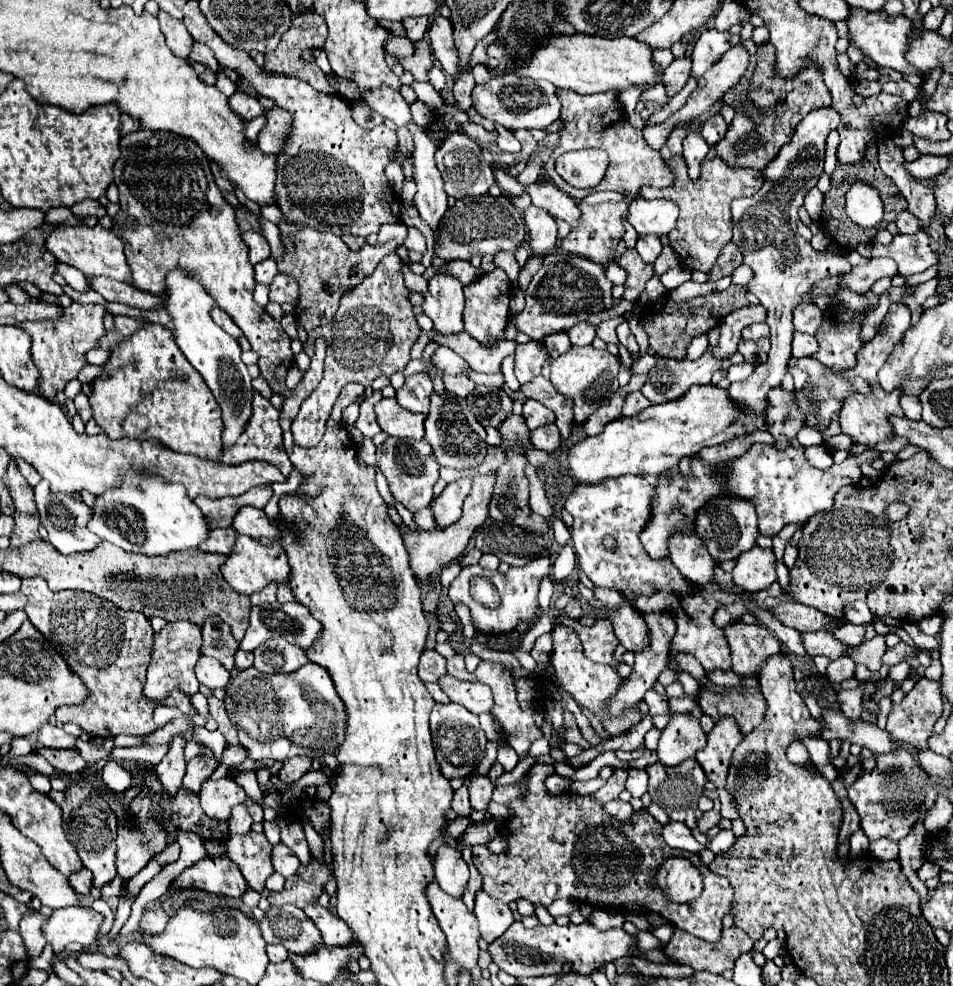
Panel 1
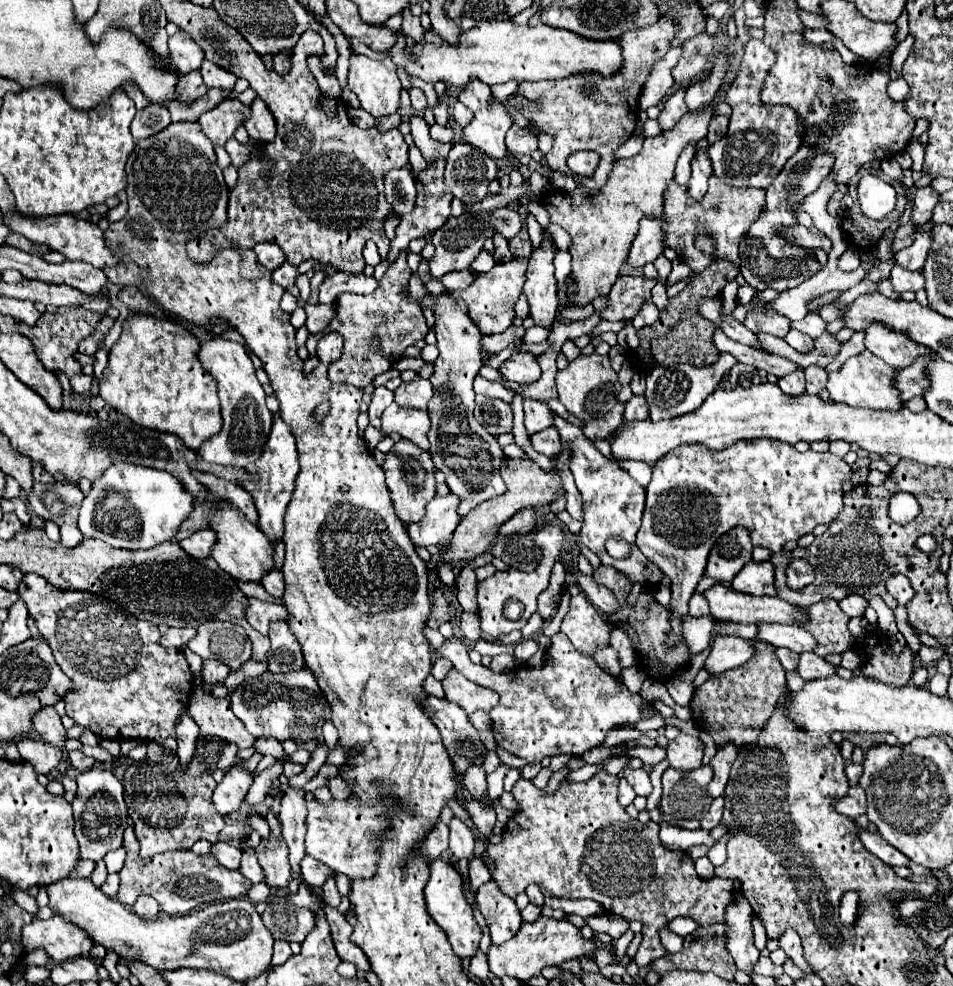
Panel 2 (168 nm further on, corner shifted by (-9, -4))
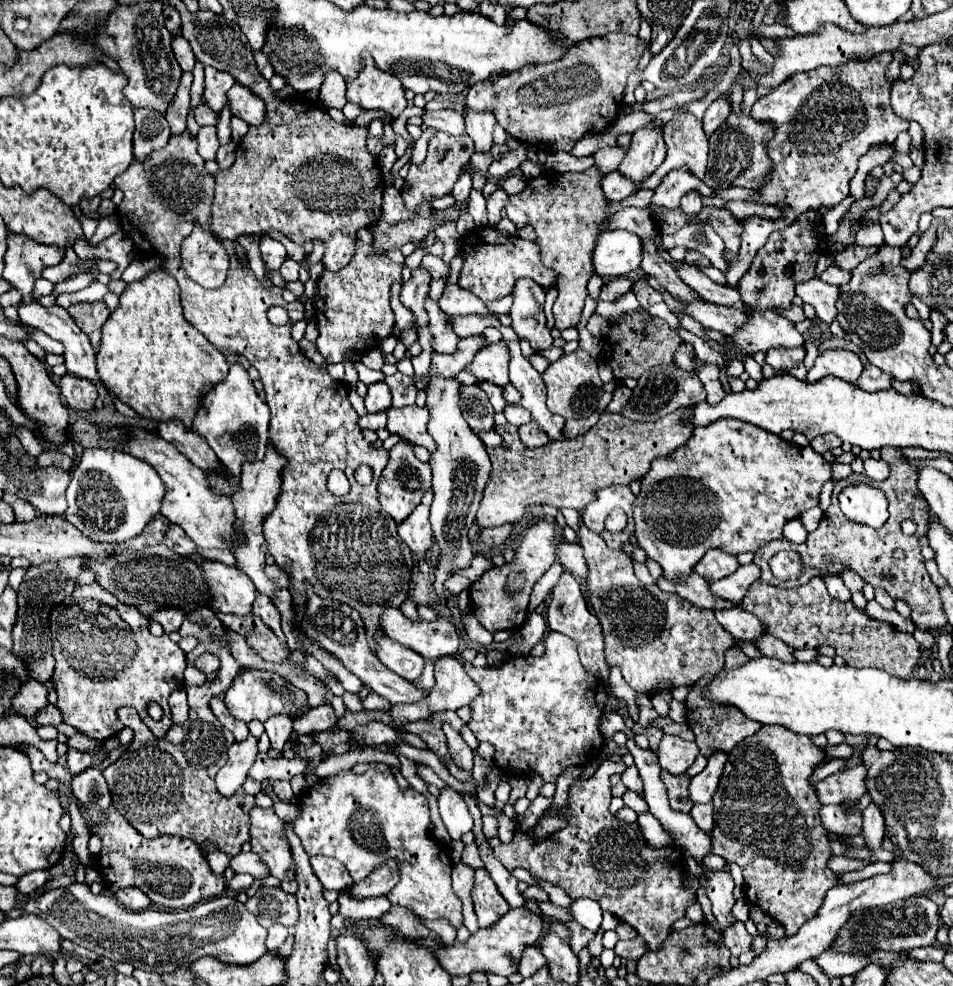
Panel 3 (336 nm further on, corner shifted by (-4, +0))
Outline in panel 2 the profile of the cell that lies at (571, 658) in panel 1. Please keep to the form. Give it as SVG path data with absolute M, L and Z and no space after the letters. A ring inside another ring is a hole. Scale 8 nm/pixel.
M561 633L551 637L547 663L541 669L521 665L521 669L493 673L483 665L471 663L465 645L457 637L445 639L439 647L439 657L449 659L469 681L499 693L499 705L489 711L495 743L527 763L541 763L545 757L561 753L581 757L585 751L603 745L609 729L641 719L639 707L645 701L637 693L629 693L627 687L621 687L593 659L577 655L569 639Z

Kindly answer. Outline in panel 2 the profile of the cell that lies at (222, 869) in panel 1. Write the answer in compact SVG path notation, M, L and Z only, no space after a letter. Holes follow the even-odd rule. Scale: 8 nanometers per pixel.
M127 823L123 831L123 849L127 851L127 857L123 869L119 871L121 885L117 893L117 899L123 905L133 905L139 895L151 895L157 899L161 911L169 915L185 915L203 903L243 897L245 891L251 887L249 879L245 879L239 871L229 871L227 867L219 865L213 855L195 855L189 849L179 849L159 853L149 859L139 857L139 843L131 823Z

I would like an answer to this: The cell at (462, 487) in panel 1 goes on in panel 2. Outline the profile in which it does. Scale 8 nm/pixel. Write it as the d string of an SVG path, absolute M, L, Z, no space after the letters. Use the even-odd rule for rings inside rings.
M455 495L431 499L425 507L425 517L407 527L409 539L417 547L425 547L425 549L449 543L455 527L459 525L457 503L459 499Z

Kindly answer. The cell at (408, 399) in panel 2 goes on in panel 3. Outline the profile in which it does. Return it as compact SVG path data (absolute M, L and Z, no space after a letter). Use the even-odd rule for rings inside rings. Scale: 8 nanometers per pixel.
M396 373L392 377L386 377L384 381L392 391L392 407L414 405L416 393L418 393L418 389L414 385L414 377L406 377L402 373Z

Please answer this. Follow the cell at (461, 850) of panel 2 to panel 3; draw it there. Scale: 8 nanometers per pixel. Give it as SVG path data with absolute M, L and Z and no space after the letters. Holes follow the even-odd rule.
M442 789L438 797L440 817L454 841L460 841L462 835L466 835L472 829L472 817L468 813L466 803L454 789Z

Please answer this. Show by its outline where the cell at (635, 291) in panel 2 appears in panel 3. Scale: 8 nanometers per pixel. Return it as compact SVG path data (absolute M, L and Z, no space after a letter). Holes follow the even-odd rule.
M614 277L614 279L608 279L604 285L602 285L602 293L600 293L600 299L602 301L616 301L618 297L626 295L634 285L634 279L630 277Z

